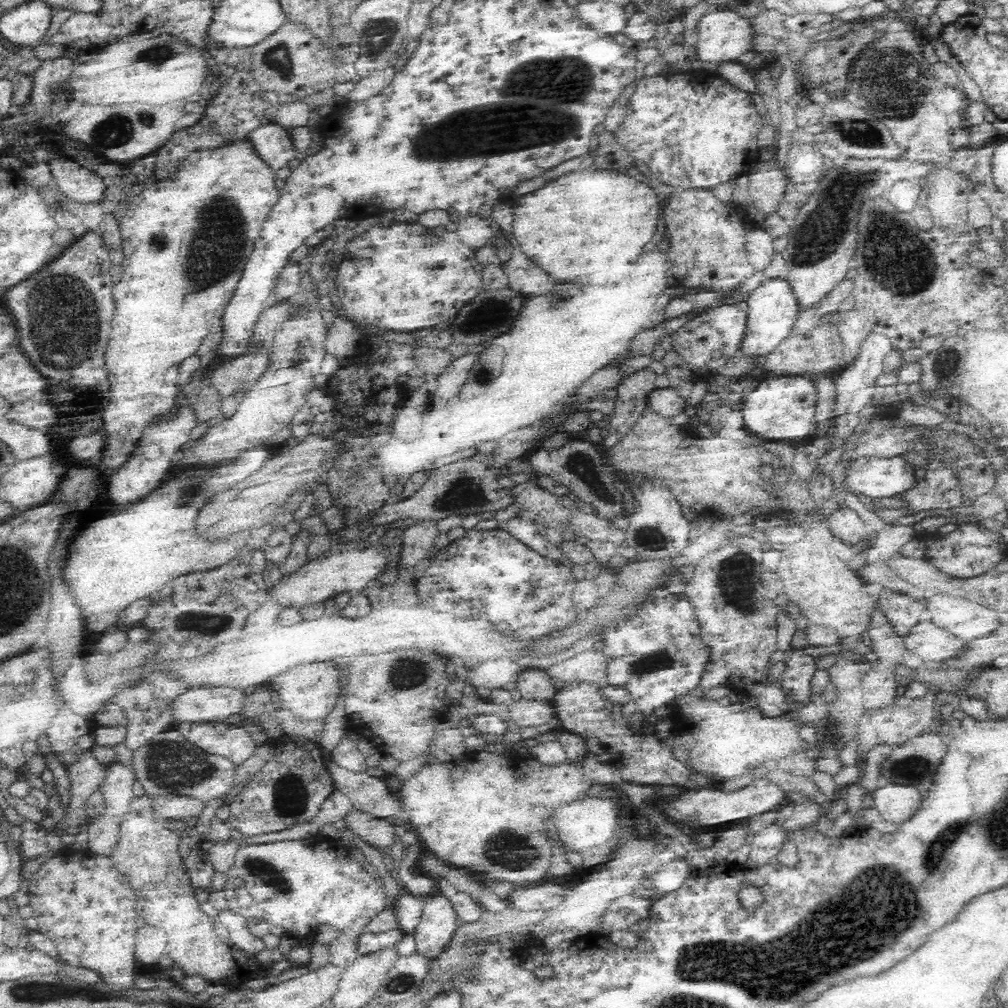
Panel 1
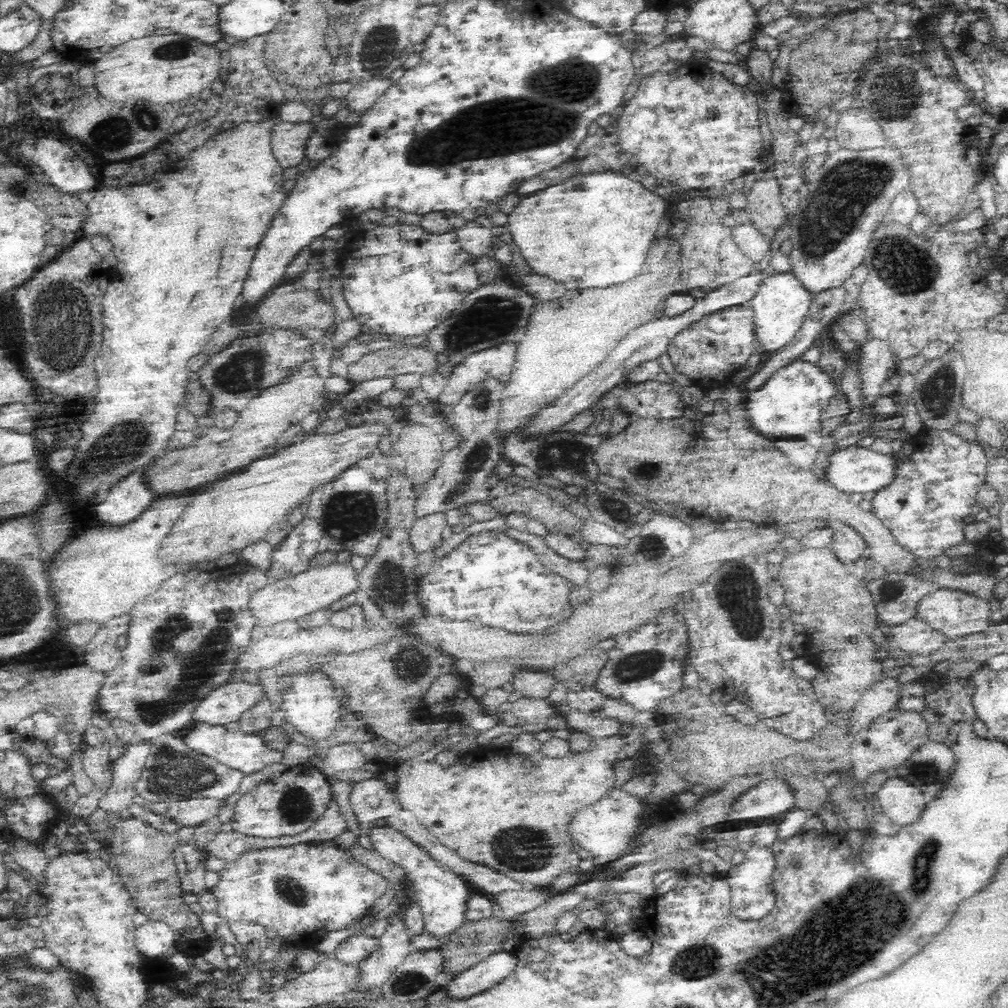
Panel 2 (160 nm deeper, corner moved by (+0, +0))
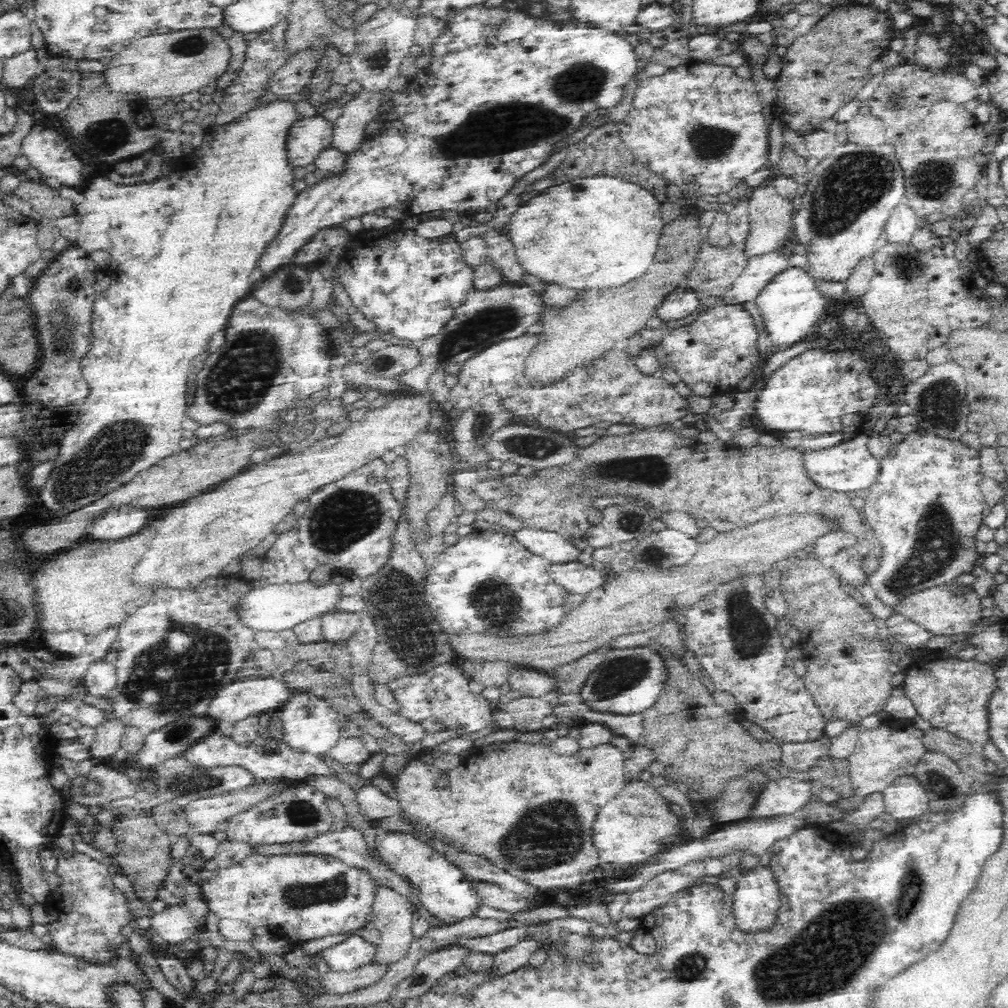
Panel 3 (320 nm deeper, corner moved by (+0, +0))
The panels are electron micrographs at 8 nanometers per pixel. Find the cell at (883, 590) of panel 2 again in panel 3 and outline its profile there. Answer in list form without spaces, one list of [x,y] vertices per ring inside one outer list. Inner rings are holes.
[[[919,428],[912,432],[912,434],[905,436],[898,444],[894,444],[894,448],[890,450],[890,453],[881,460],[881,474],[878,476],[878,480],[869,488],[863,511],[868,524],[872,527],[872,530],[874,530],[876,537],[880,539],[884,554],[882,554],[879,559],[878,568],[872,575],[866,578],[866,583],[871,586],[876,593],[876,596],[880,598],[880,602],[882,602],[890,612],[896,613],[897,607],[905,599],[908,599],[910,594],[916,594],[922,592],[922,590],[932,588],[933,586],[946,584],[947,582],[954,581],[958,575],[969,572],[970,565],[980,554],[980,550],[982,551],[982,546],[974,538],[976,529],[983,524],[982,518],[984,518],[984,515],[982,512],[984,509],[988,508],[986,501],[984,500],[983,492],[980,490],[980,486],[978,486],[983,477],[979,452],[978,448],[970,447],[960,439],[949,439],[942,437],[942,435],[937,435]]]

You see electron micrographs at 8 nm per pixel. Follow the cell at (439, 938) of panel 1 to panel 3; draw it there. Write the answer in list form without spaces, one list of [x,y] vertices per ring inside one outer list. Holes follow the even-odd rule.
[[[378,832],[376,849],[390,870],[411,885],[420,902],[436,920],[452,925],[473,916],[479,903],[475,886],[466,880],[458,867],[452,865],[426,843],[404,832]]]

